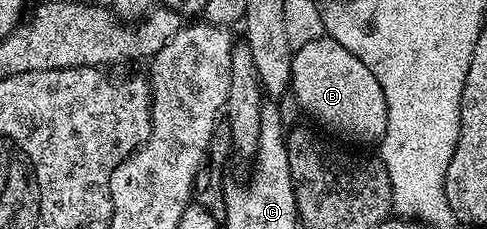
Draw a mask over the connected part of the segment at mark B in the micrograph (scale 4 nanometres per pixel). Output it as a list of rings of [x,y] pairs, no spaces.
[[[328,36],[319,40],[311,40],[311,44],[303,44],[303,48],[293,52],[293,80],[291,91],[298,98],[302,111],[309,114],[317,122],[322,122],[329,130],[350,138],[353,142],[380,143],[389,121],[387,120],[387,100],[383,100],[383,88],[379,88],[379,80],[371,76],[371,68],[363,64],[343,44],[339,44]]]

